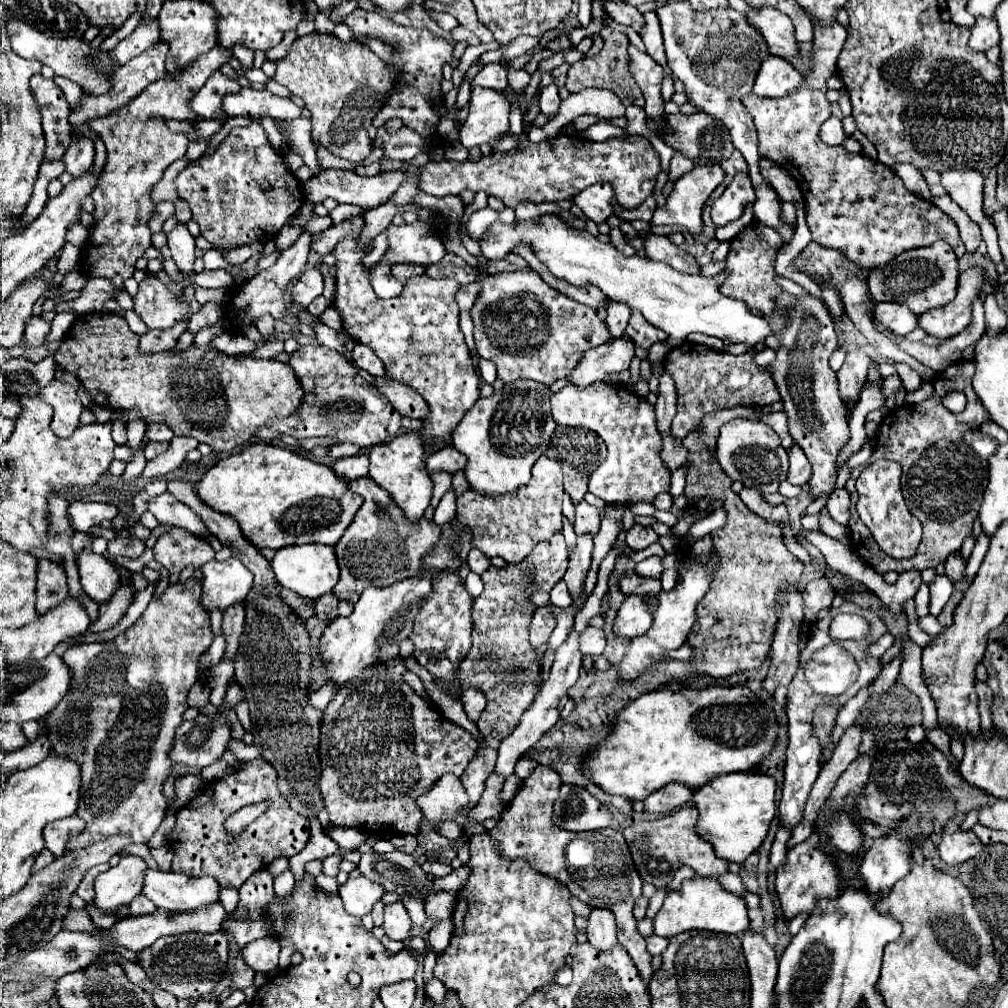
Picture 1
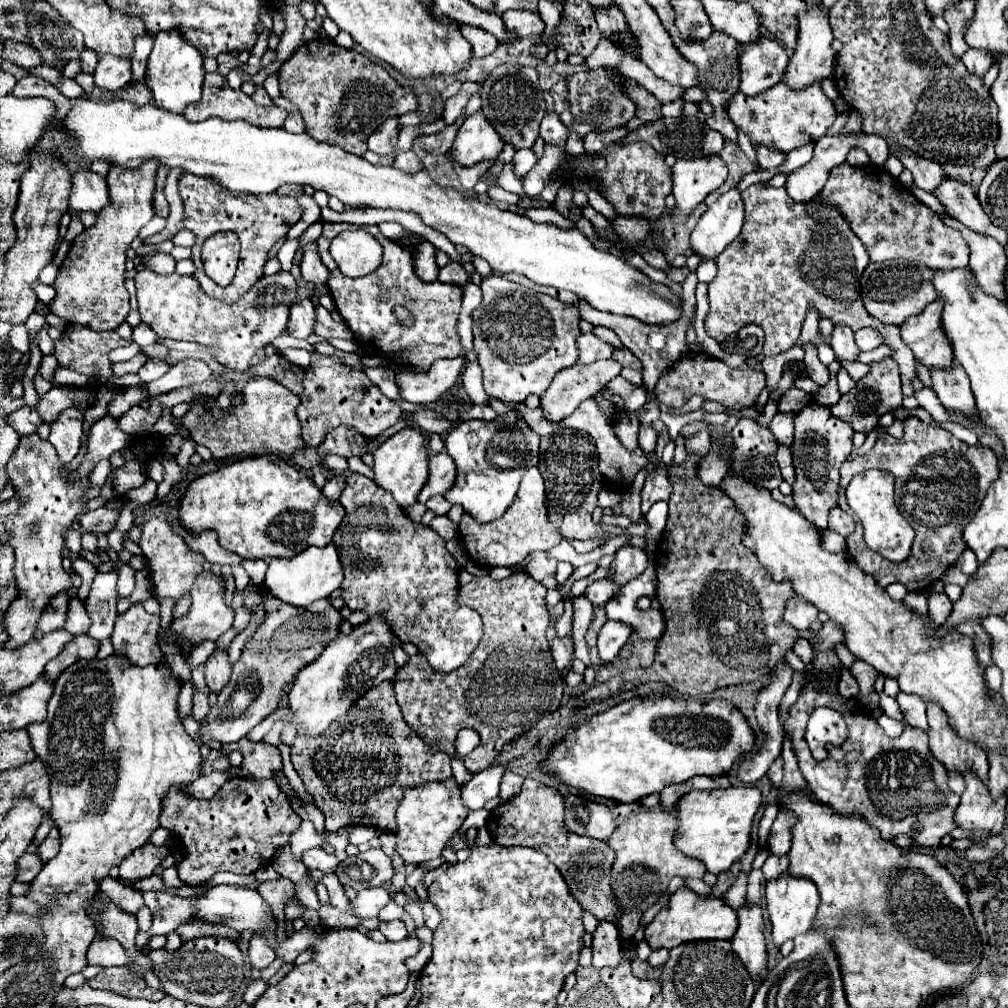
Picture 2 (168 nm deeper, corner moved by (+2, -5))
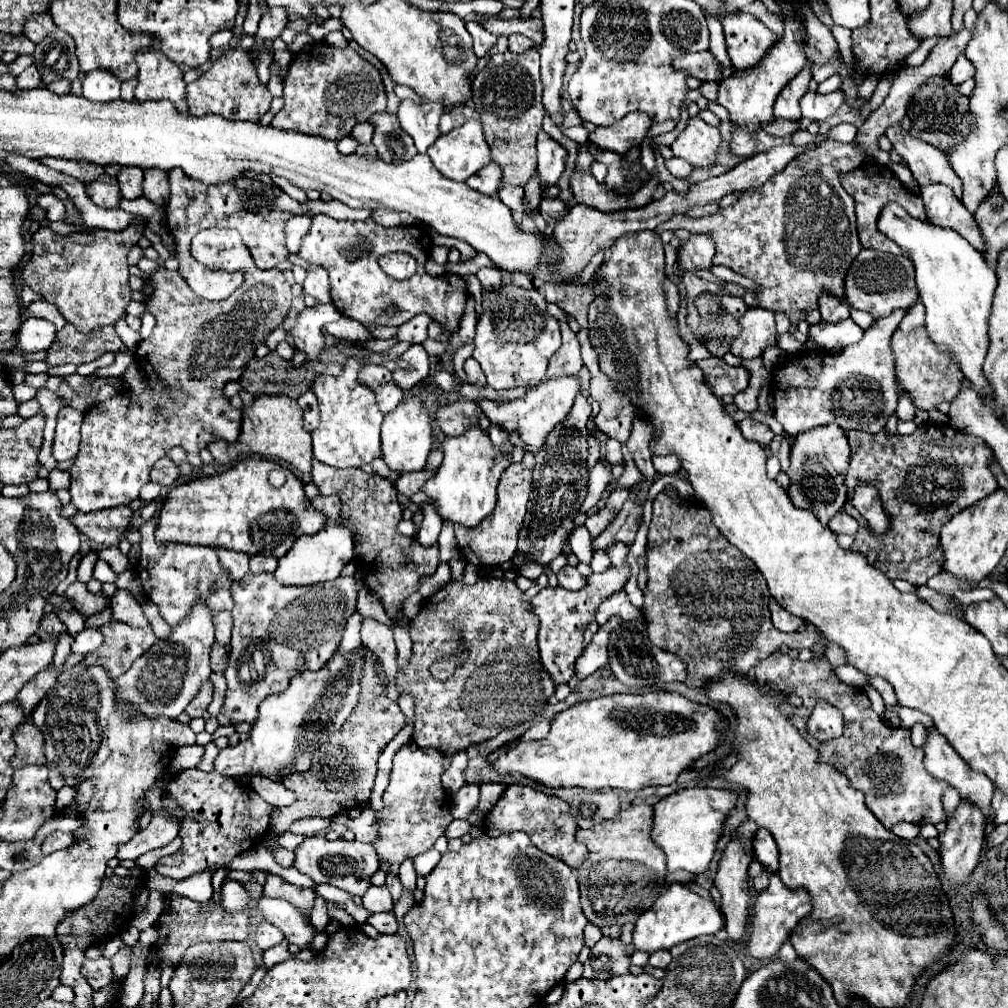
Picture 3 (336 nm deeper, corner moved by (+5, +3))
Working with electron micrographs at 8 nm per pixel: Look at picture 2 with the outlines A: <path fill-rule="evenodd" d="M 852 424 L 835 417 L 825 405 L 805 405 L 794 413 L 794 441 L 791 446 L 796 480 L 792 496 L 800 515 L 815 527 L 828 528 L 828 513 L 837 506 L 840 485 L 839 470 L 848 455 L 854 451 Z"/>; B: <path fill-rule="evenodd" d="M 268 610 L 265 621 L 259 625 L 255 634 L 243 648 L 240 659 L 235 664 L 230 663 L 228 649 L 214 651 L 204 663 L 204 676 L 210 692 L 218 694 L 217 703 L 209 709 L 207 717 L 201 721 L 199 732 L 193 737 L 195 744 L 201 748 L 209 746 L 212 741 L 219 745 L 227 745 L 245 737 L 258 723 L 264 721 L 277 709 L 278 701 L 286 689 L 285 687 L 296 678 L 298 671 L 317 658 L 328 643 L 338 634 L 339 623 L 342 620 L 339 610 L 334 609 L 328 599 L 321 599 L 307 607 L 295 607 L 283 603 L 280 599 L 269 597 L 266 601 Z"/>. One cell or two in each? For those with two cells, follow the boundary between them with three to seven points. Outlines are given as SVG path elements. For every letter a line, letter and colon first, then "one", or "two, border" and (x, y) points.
A: one
B: two, border (233, 664), (228, 680), (218, 694)

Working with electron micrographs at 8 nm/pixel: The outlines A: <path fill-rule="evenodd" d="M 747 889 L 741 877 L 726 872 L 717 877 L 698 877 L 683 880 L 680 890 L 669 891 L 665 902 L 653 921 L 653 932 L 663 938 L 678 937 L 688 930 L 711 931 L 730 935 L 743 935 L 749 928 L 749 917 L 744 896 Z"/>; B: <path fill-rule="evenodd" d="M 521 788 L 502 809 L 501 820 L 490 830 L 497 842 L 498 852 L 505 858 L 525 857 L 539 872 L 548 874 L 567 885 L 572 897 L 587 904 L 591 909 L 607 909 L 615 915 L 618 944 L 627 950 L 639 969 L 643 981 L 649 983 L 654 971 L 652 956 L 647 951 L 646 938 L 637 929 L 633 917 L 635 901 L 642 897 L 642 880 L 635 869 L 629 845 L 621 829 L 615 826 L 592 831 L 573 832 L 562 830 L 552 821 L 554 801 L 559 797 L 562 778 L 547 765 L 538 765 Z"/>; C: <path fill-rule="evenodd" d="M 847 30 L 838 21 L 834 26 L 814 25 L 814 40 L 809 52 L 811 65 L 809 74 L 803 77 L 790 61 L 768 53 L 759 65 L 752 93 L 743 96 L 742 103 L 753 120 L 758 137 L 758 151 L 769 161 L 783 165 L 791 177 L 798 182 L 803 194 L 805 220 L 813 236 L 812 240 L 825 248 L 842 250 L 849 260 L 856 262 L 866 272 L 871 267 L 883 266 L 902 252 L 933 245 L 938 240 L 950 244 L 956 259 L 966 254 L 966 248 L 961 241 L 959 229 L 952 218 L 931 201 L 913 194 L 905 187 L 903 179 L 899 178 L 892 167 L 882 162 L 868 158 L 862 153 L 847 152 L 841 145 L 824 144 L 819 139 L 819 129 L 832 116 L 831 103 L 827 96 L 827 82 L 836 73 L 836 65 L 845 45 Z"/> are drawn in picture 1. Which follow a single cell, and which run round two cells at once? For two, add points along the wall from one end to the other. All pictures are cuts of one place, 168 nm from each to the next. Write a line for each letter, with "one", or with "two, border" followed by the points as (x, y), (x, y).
A: two, border (716, 877), (726, 889), (743, 897)
B: one
C: two, border (804, 77), (799, 87), (788, 94), (768, 97), (752, 93)

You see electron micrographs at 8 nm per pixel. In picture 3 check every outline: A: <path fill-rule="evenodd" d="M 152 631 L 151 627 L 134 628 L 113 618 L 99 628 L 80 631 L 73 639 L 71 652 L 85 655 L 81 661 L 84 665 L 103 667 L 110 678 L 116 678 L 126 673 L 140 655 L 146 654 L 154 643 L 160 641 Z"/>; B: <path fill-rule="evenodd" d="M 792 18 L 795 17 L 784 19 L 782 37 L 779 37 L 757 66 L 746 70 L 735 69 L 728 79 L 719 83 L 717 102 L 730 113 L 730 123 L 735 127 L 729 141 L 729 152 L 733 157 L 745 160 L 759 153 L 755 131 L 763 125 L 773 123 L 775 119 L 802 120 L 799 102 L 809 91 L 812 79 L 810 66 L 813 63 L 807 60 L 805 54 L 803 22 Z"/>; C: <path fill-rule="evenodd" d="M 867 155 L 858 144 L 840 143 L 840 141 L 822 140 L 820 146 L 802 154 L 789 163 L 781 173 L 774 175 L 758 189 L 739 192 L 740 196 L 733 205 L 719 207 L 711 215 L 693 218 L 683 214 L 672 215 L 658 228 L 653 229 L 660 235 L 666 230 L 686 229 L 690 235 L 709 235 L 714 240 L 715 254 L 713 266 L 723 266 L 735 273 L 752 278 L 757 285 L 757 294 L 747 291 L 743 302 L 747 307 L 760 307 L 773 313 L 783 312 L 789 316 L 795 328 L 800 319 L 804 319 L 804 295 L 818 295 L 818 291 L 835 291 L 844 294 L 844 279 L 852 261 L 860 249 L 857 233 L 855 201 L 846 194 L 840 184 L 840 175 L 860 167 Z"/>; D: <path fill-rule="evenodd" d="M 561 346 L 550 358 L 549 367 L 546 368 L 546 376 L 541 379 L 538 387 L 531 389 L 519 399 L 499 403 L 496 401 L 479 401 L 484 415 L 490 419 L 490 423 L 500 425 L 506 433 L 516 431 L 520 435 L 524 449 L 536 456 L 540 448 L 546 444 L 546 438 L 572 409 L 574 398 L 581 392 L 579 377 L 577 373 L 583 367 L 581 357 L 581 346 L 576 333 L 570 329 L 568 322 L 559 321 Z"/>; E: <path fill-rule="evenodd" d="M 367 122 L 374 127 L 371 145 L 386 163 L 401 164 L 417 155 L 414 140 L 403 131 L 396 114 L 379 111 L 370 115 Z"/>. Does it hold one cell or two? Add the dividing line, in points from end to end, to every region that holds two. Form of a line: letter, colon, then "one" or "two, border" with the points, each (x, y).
A: two, border (98, 628), (102, 636), (102, 642), (95, 650), (85, 656)
B: two, border (808, 61), (802, 70), (777, 94), (772, 107), (772, 115), (775, 118)
C: one
D: two, border (576, 376), (555, 376), (540, 383)
E: one

